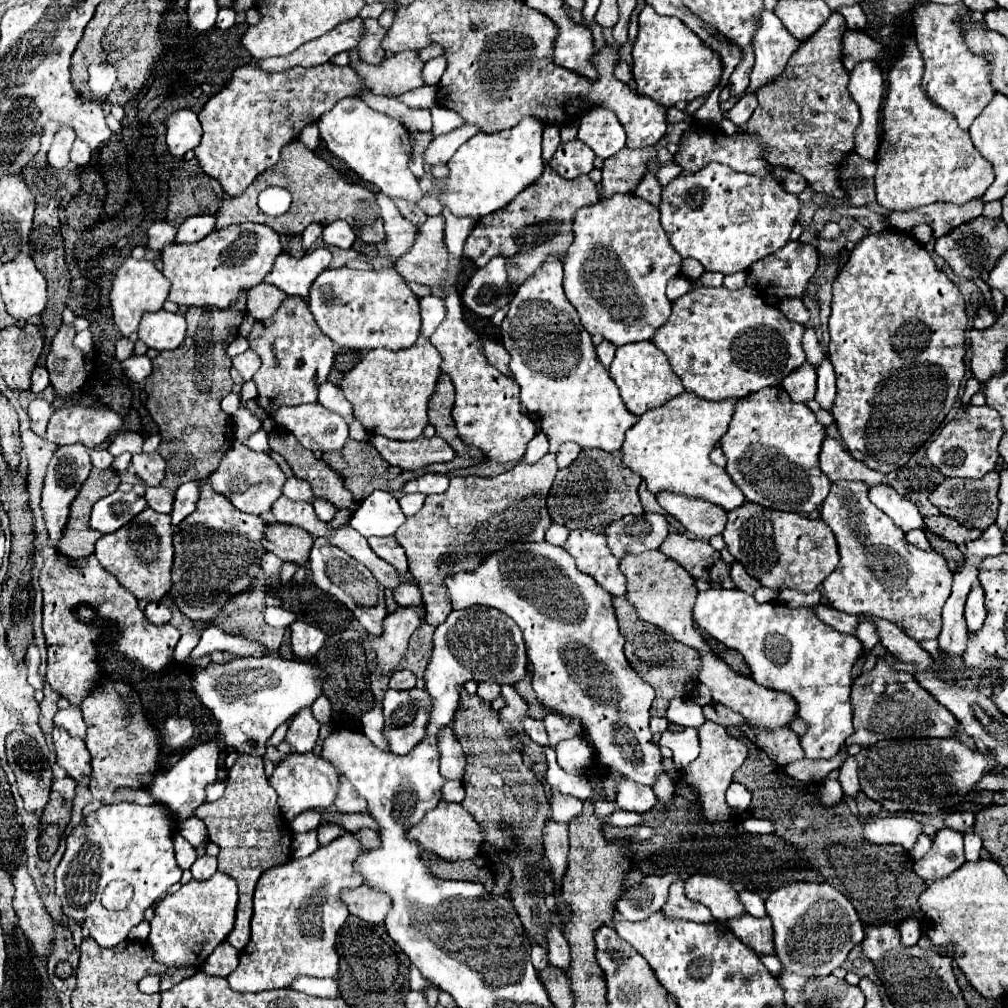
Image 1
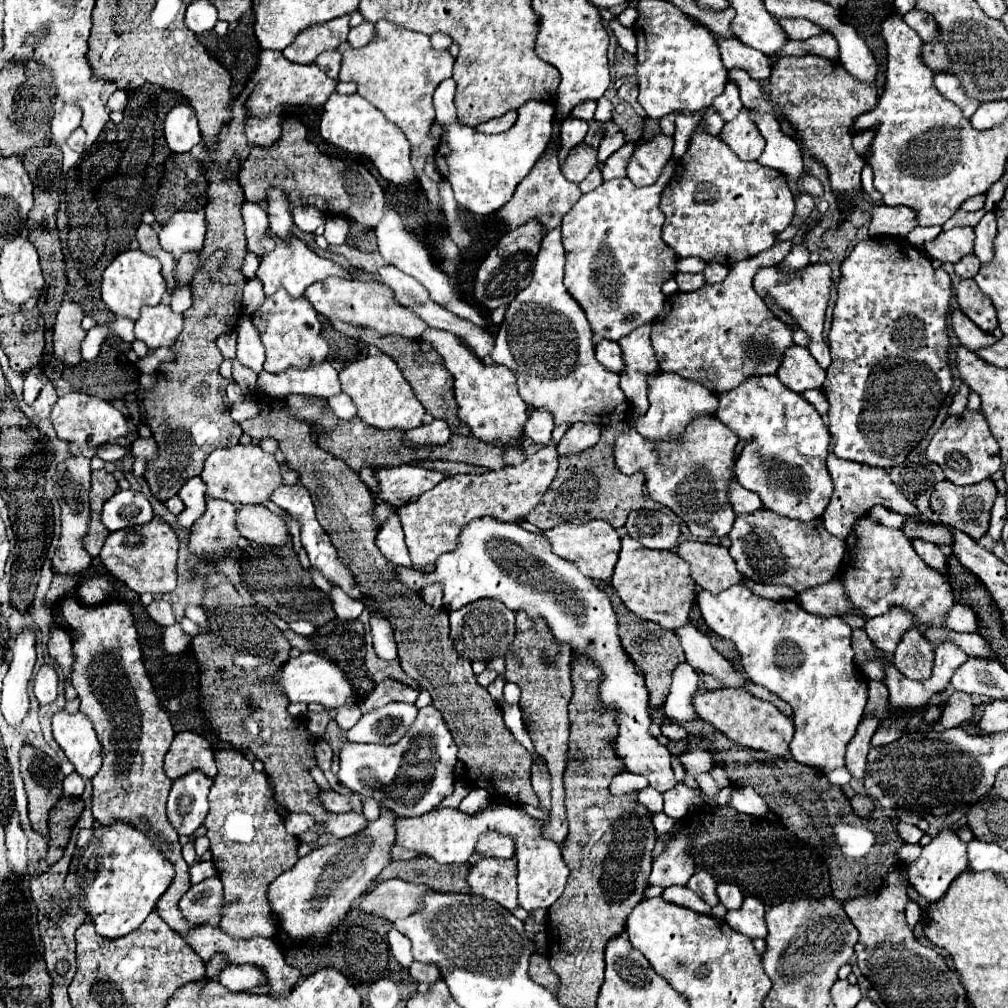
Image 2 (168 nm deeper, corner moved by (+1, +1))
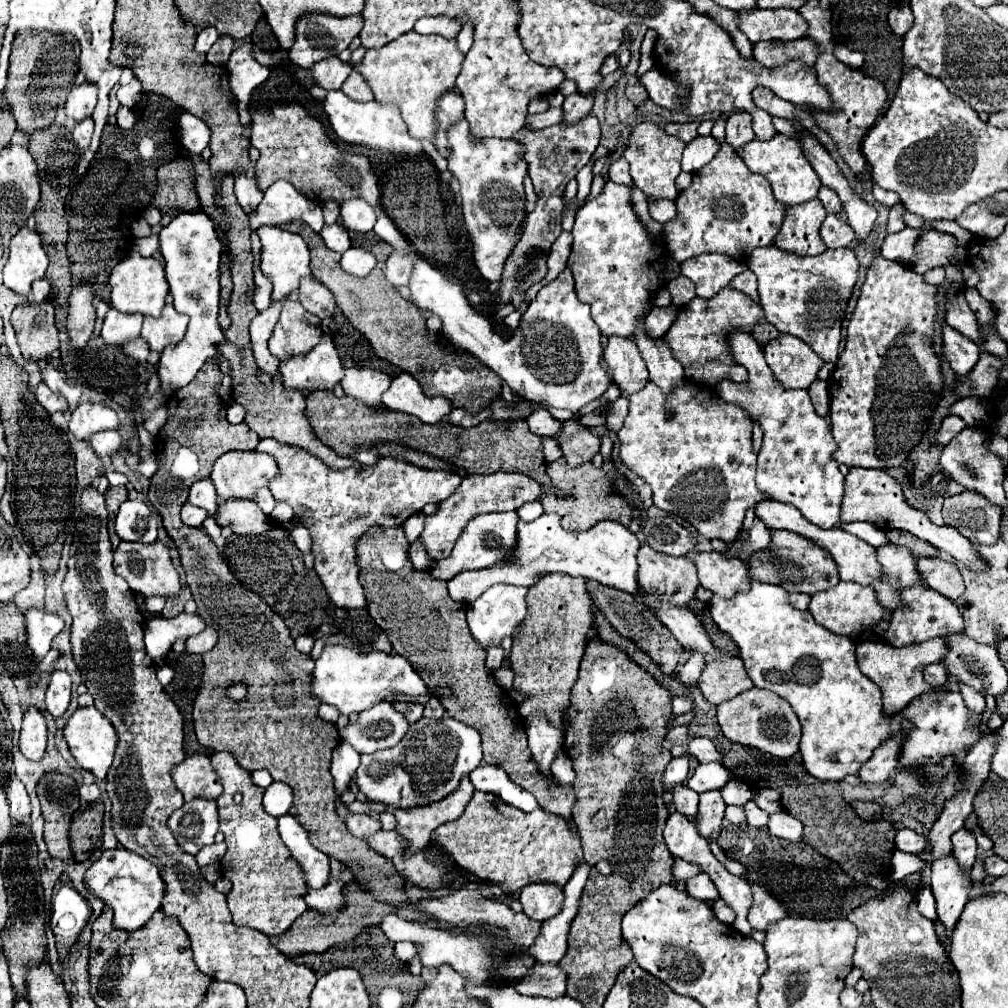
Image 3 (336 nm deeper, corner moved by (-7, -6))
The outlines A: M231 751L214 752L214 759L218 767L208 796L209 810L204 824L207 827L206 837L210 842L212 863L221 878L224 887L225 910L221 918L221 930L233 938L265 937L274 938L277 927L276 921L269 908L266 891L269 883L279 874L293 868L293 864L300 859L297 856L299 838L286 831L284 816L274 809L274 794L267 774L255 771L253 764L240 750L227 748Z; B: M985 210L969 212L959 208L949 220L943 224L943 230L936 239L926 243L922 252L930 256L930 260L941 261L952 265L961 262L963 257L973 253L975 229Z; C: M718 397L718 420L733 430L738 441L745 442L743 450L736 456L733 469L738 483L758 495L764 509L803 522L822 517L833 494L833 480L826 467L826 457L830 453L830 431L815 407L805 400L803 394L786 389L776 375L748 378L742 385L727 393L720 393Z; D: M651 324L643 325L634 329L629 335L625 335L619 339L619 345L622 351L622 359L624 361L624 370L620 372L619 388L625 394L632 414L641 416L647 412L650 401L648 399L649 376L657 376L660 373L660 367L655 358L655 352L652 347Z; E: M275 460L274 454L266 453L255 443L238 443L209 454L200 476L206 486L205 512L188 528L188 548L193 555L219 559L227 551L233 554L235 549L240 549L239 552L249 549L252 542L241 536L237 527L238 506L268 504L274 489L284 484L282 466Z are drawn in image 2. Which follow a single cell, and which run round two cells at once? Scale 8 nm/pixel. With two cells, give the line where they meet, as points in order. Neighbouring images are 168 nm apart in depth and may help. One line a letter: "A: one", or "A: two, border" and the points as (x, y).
A: one
B: two, border (973, 228), (969, 226), (956, 226), (942, 232)
C: one
D: one
E: two, border (207, 499), (218, 498), (228, 500), (237, 506)

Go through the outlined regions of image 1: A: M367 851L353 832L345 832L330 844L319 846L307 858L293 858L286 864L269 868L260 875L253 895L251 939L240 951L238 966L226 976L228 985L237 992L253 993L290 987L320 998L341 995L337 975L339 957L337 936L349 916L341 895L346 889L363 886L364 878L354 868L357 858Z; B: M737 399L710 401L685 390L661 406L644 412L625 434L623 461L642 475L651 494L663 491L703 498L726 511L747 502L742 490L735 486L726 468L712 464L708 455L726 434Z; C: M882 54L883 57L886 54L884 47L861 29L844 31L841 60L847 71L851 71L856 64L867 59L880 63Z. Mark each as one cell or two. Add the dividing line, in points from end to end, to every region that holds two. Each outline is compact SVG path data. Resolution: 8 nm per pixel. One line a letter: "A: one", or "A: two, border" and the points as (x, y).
A: two, border (335, 978), (301, 975), (296, 977), (289, 986)
B: one
C: one

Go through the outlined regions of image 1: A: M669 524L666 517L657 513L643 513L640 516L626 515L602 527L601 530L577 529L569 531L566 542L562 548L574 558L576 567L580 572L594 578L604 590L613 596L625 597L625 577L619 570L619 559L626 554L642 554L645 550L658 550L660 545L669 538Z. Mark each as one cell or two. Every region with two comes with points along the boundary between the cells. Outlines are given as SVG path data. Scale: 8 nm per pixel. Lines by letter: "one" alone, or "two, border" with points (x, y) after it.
A: two, border (601, 530), (607, 546), (619, 558)

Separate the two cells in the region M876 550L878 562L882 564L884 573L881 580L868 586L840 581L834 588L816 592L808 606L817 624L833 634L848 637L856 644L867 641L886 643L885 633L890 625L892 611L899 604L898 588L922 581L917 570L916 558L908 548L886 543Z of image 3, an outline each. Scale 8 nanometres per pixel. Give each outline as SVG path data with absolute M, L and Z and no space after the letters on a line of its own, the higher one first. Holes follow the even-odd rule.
M886 543L876 548L883 577L872 585L881 604L894 611L899 604L898 588L922 581L916 558L908 548Z
M840 581L834 588L816 592L811 597L808 610L817 624L833 634L848 637L856 644L867 641L886 643L885 633L890 625L892 611L881 604L872 585L861 586L856 582Z

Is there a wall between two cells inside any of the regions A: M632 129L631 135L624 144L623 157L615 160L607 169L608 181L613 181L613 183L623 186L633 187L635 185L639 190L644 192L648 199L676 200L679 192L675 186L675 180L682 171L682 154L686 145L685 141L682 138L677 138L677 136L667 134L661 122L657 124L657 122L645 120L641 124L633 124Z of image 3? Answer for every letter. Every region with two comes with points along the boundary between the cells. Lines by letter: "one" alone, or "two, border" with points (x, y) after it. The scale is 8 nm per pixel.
A: two, border (623, 156), (629, 165), (629, 174), (634, 184)

